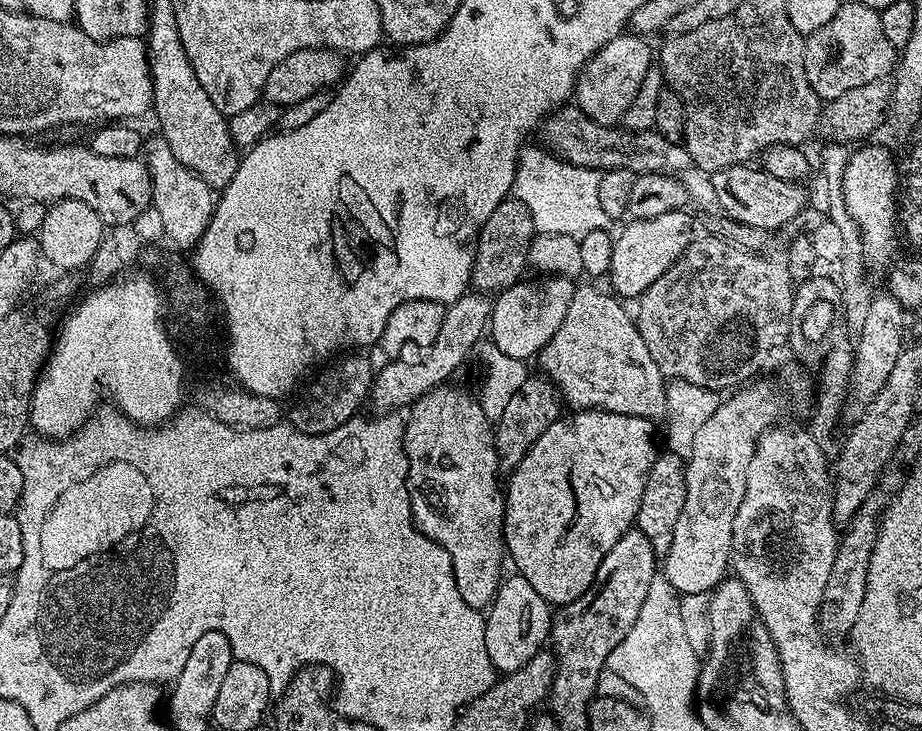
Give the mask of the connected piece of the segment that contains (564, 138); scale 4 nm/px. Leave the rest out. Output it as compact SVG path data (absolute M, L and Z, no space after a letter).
M564 106L543 121L543 132L545 140L543 143L561 160L566 160L570 164L597 170L625 168L637 174L661 172L684 183L689 201L693 205L701 204L704 208L713 209L717 207L716 190L711 175L703 172L694 162L694 158L690 158L683 143L667 141L655 130L627 132L616 126L594 122L575 106Z

